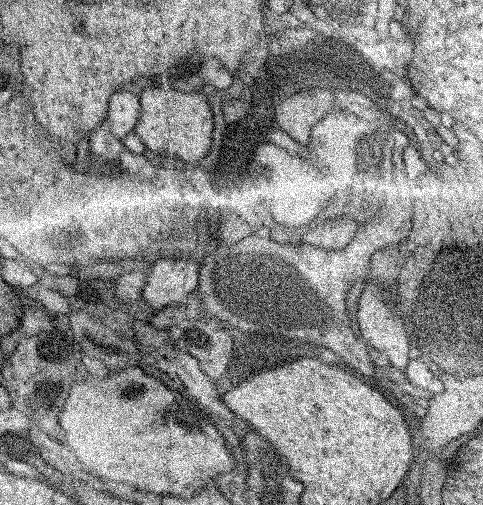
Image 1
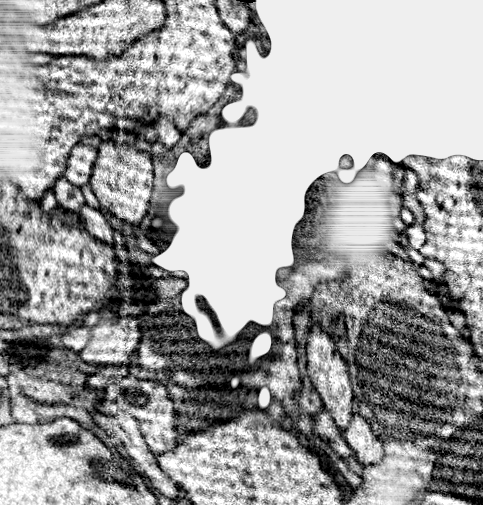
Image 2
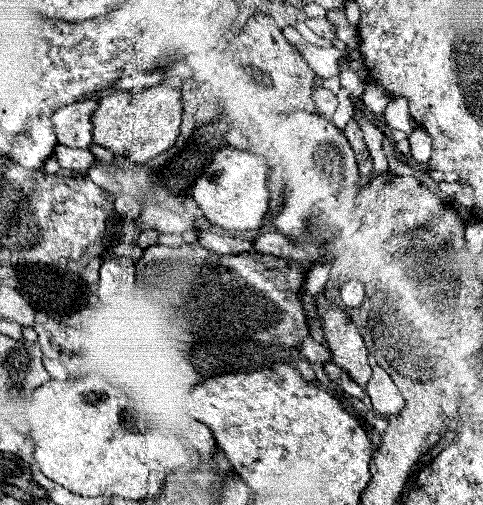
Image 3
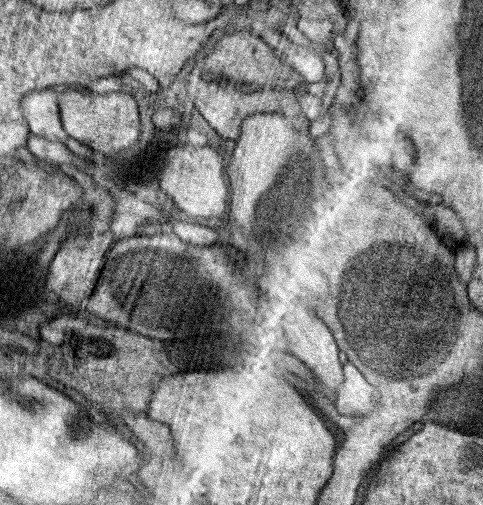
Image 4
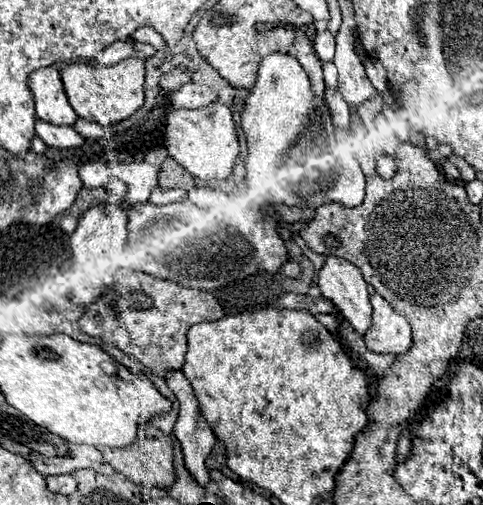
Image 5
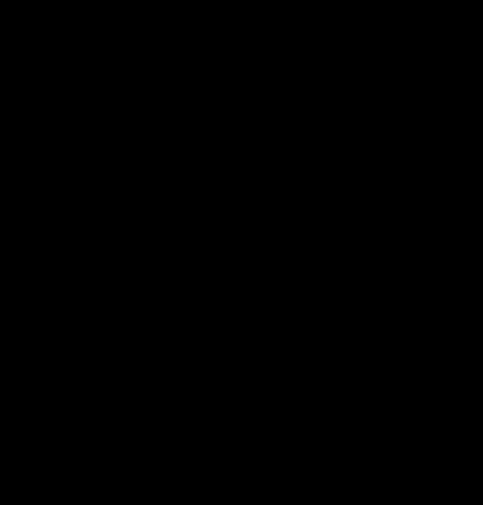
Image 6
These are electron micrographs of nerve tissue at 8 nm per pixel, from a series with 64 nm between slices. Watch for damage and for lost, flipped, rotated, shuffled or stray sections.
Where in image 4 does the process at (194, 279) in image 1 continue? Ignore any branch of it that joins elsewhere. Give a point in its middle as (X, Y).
(72, 273)

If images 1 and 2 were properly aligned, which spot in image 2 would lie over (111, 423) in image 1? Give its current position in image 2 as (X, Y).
(45, 471)

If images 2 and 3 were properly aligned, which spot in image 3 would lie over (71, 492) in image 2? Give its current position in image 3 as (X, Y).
(114, 452)

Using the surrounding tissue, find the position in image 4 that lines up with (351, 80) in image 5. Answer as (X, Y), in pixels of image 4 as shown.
(345, 138)

